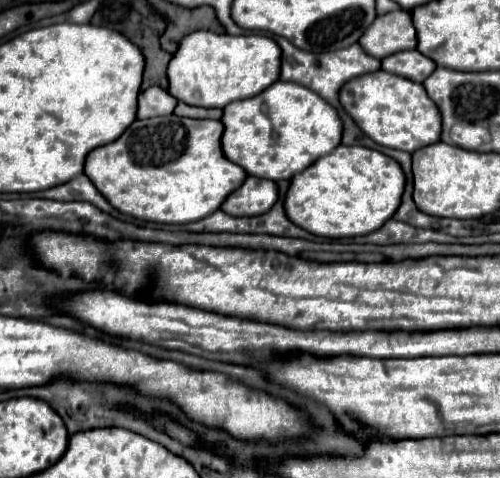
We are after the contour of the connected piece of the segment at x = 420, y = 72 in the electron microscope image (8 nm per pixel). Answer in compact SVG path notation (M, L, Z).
M403 50L381 60L381 68L413 82L423 82L435 70L435 62L423 56L419 50Z

